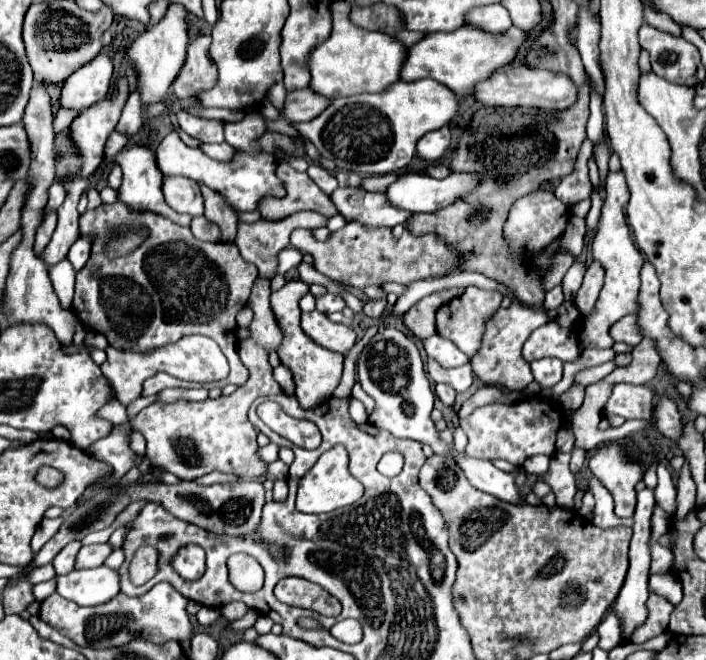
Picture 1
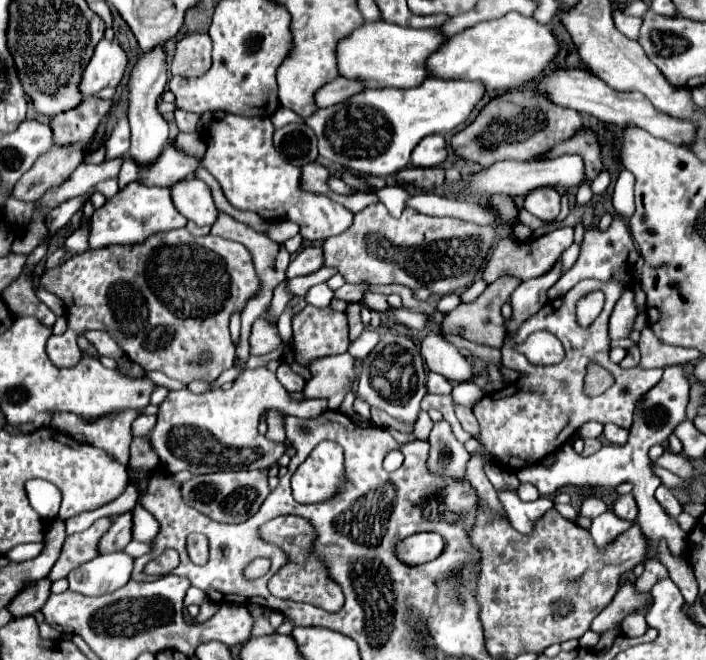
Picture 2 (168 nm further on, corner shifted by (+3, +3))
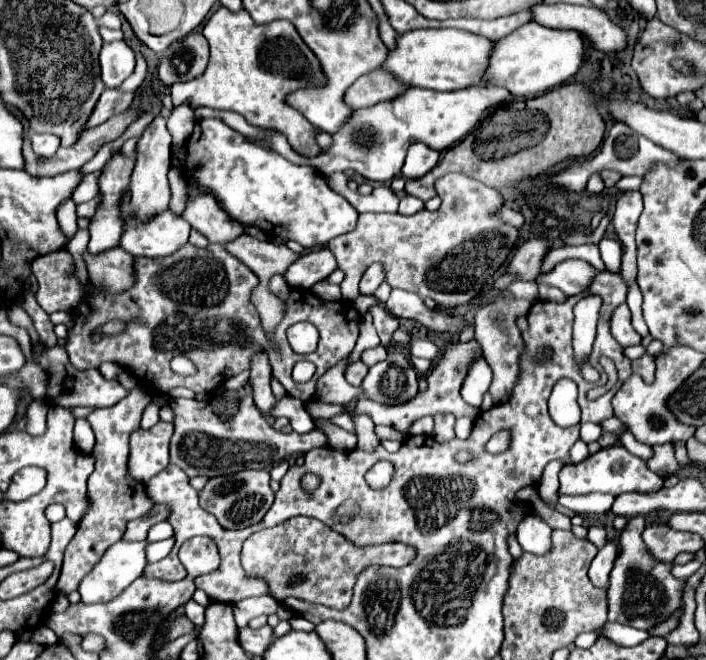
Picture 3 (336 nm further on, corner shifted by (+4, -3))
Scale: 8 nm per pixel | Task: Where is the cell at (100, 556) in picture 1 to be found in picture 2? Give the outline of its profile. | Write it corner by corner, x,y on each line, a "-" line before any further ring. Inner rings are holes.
130,512
120,514
114,520
114,524
110,526
110,530
100,538
100,542
98,542
98,554
120,552
132,540
130,528
132,528
132,514

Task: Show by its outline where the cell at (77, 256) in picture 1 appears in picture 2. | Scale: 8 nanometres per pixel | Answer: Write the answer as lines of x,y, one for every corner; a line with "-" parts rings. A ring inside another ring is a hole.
130,182
126,188
108,198
106,204
94,212
88,228
88,244
90,248
102,248
108,244
134,244
144,242
144,238
152,232
164,232
182,226
186,226
186,218
174,208
168,188

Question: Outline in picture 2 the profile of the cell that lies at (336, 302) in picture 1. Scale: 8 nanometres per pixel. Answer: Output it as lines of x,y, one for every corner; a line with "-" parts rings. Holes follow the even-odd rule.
344,284
340,290
334,292
334,298
342,298
344,302
360,302
362,294
368,290
368,286
362,284

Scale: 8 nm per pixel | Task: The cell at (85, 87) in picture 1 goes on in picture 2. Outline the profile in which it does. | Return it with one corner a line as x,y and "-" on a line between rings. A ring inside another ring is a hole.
102,40
96,46
88,66
82,72
82,78
78,84
80,94
84,98
90,98
90,96
96,96
102,88
118,86
126,70
126,64
128,64
128,58
126,58
126,52
120,48
120,44
114,40

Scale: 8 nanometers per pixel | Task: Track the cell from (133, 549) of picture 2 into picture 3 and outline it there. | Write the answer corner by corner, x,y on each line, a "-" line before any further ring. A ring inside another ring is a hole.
169,538
169,540
161,540
161,542
155,542
155,544
149,544
149,548
147,548
147,558
149,558
149,562
163,560
165,556
169,556
169,552
173,550
173,546
175,546
175,538

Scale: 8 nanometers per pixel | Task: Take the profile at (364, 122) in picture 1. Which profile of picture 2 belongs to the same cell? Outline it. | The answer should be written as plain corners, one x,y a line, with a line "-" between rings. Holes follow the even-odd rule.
426,78
420,86
398,90
398,88
382,88
382,90
362,90
348,100
316,110
312,116
304,118
304,124
310,126
318,138
318,150
320,156
340,164
344,168
350,168
360,174
372,174
372,176
390,176
410,162
410,152
414,146
430,134
446,134
462,126
472,108
478,104
478,100
484,96
484,86
478,82
462,82
462,80
440,80
440,78

